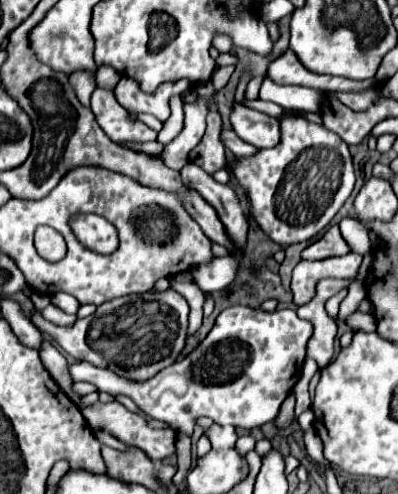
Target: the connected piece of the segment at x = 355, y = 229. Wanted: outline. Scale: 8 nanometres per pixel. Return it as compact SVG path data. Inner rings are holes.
M346 216L339 223L340 232L351 247L351 251L365 255L371 250L367 229L351 216Z

